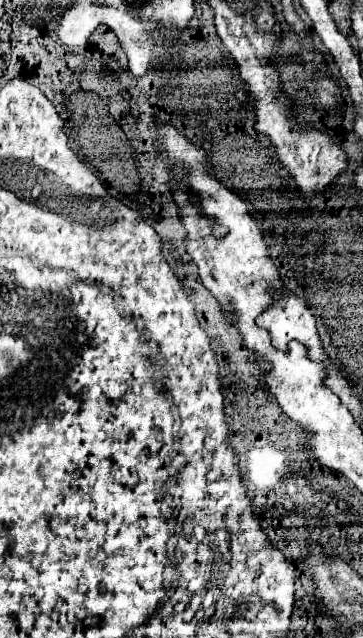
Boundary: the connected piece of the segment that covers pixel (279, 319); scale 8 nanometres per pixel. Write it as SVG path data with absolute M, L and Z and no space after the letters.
M286 292L286 296L282 296L276 306L260 314L256 324L270 332L270 340L276 349L285 352L290 340L298 340L308 346L308 356L312 360L328 362L326 352L320 346L314 316L310 314L304 300L292 292Z

